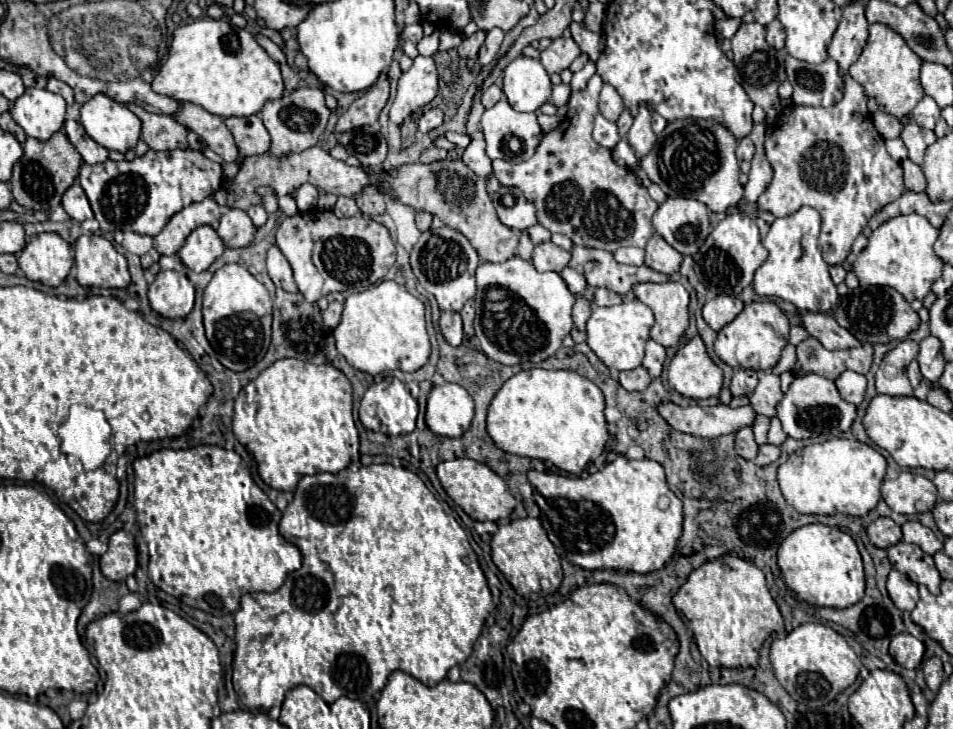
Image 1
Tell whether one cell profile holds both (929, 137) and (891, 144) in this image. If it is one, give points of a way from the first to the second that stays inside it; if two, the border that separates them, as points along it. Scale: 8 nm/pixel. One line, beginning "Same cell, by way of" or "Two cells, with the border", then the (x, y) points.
Two cells, with the border (900, 138), (903, 140), (903, 143), (905, 143), (905, 145), (907, 146), (908, 158)

